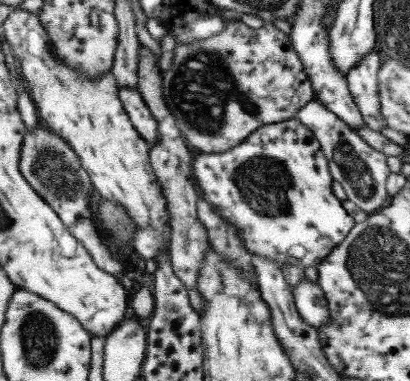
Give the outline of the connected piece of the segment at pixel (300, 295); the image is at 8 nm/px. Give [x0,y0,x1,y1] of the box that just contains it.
[293,280,330,328]

